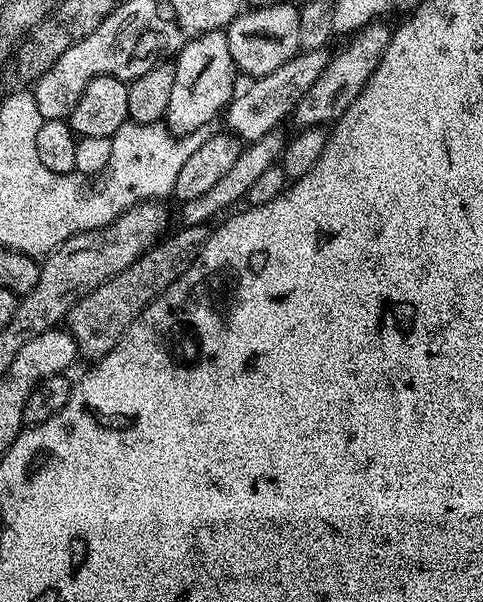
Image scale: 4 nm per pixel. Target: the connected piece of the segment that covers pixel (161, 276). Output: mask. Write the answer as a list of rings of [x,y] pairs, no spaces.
[[[199,224],[189,228],[182,226],[178,230],[165,235],[160,243],[149,248],[139,260],[86,294],[69,310],[66,328],[72,333],[76,351],[83,359],[85,356],[88,362],[95,362],[110,354],[110,350],[114,350],[114,346],[118,346],[118,342],[127,334],[134,318],[138,318],[147,304],[161,296],[196,260],[208,240],[209,229]]]

